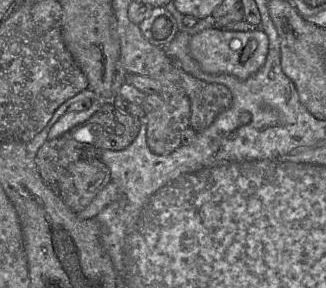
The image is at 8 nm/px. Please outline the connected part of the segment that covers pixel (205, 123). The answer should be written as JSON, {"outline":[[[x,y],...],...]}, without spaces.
{"outline":[[[181,71],[180,86],[190,101],[189,127],[195,132],[208,128],[232,104],[232,93],[223,84],[208,83]]]}

